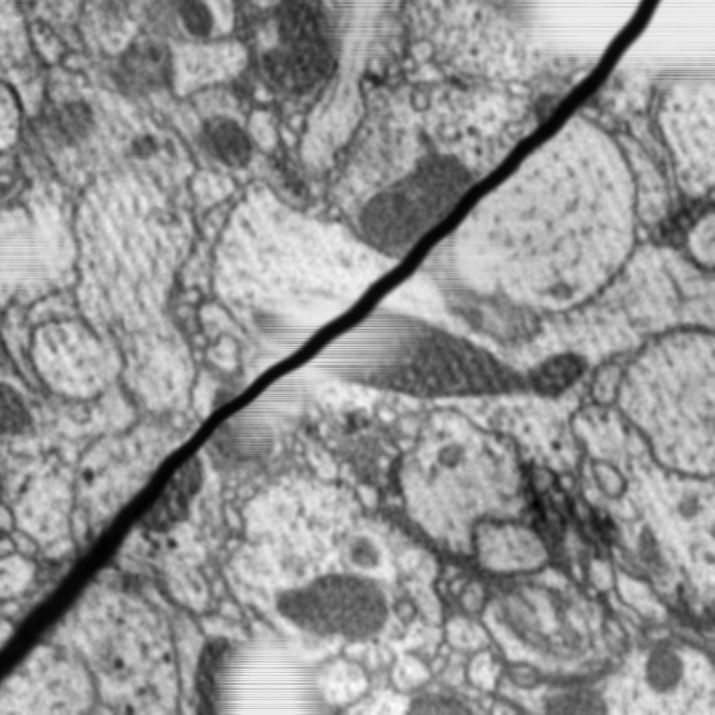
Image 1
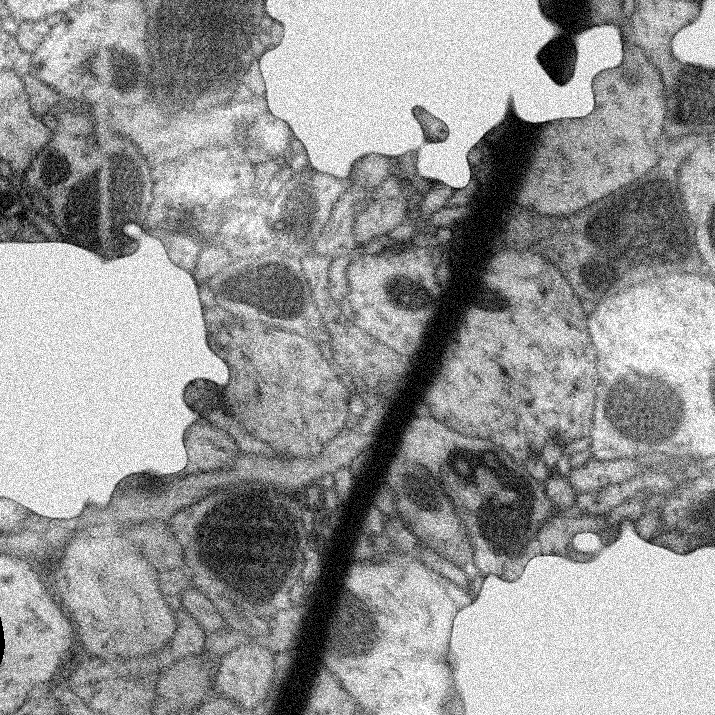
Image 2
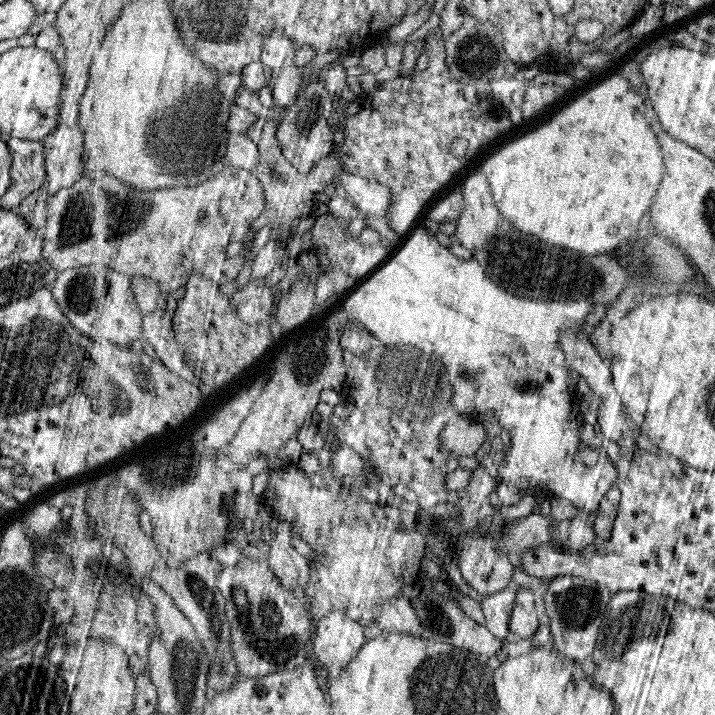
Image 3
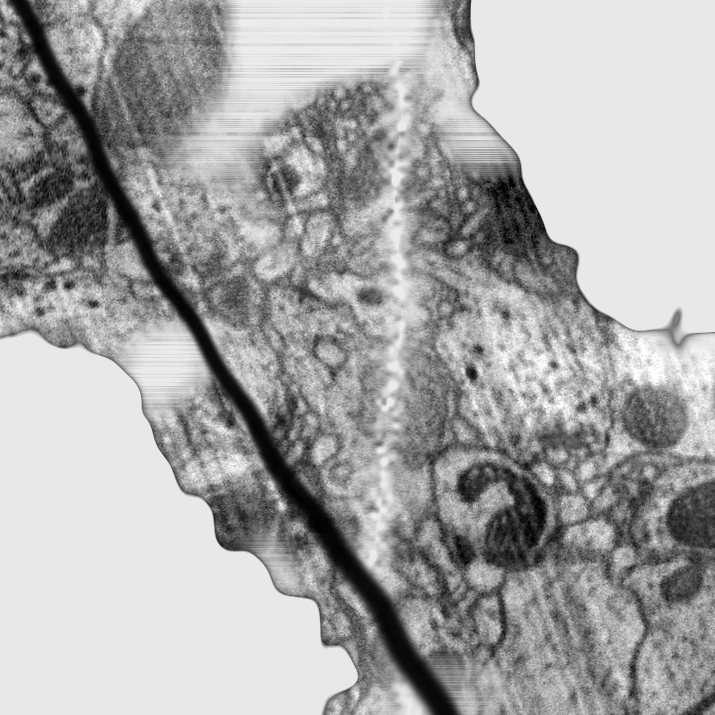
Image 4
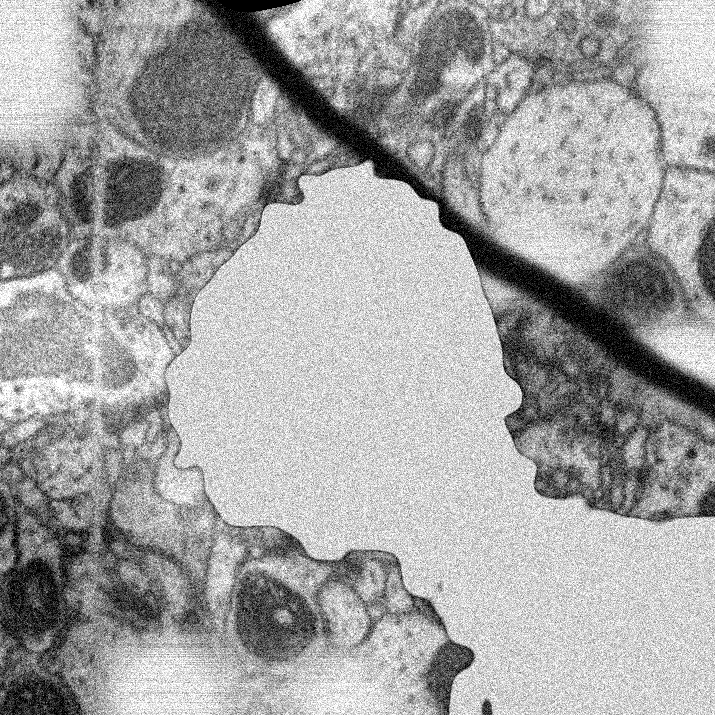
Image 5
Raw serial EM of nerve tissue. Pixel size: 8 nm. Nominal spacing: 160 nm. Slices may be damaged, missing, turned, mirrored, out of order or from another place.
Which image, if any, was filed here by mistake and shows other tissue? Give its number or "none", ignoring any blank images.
none

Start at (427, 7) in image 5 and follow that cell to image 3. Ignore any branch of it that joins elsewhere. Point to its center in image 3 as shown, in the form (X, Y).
(400, 137)

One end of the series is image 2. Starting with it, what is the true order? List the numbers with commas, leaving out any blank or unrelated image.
2, 4, 5, 3, 1

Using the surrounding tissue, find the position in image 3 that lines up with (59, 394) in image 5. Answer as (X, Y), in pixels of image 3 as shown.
(66, 414)

